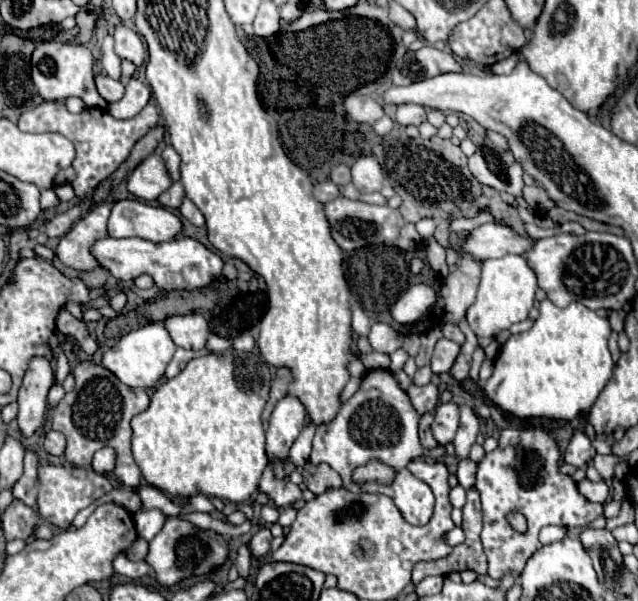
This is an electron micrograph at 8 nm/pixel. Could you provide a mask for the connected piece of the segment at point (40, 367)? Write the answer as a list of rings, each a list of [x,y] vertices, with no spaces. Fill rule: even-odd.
[[[32,357],[18,391],[18,425],[24,435],[32,435],[44,421],[46,397],[54,383],[54,371],[46,357]]]

